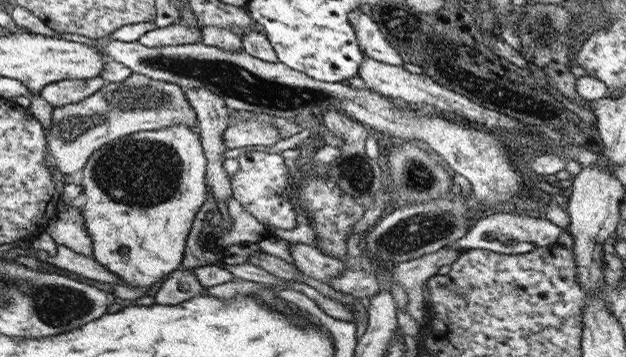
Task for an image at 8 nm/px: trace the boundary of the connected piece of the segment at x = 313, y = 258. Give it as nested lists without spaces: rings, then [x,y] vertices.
[[[300,242],[290,243],[294,264],[310,278],[328,284],[332,278],[338,278],[346,270],[346,264],[342,259],[330,258],[311,245]]]

